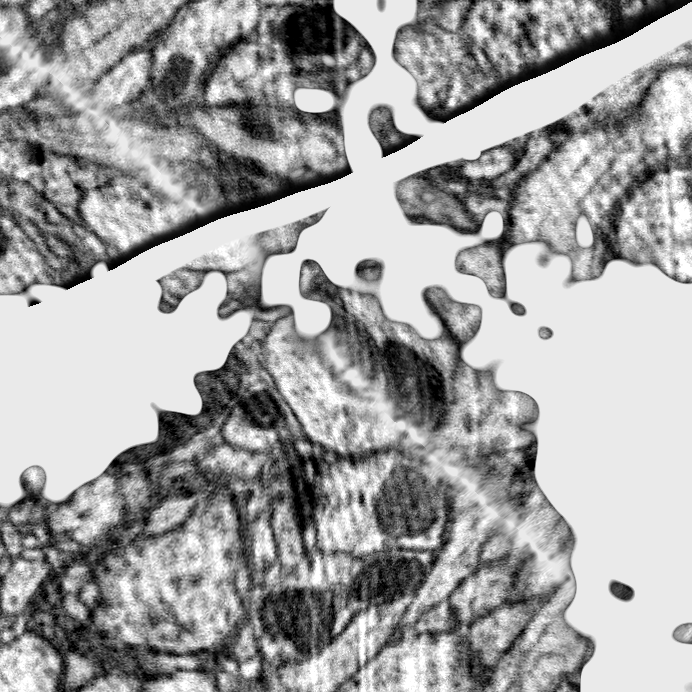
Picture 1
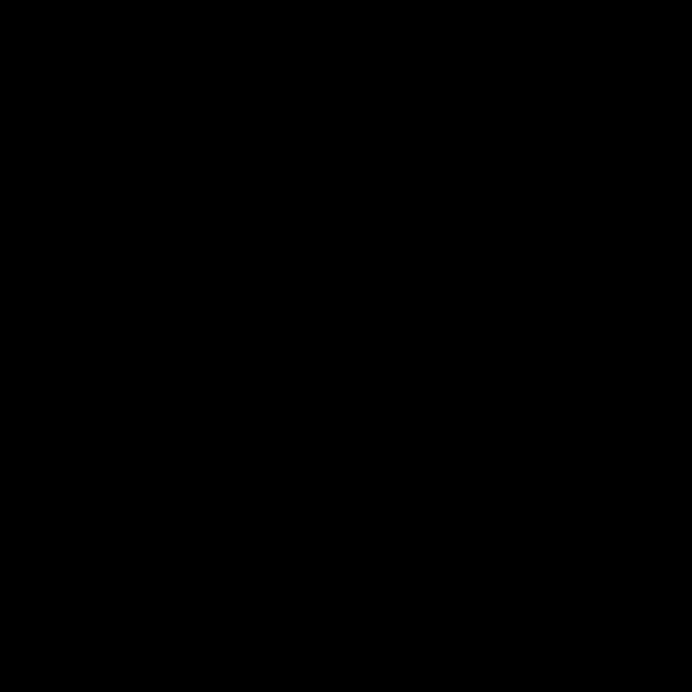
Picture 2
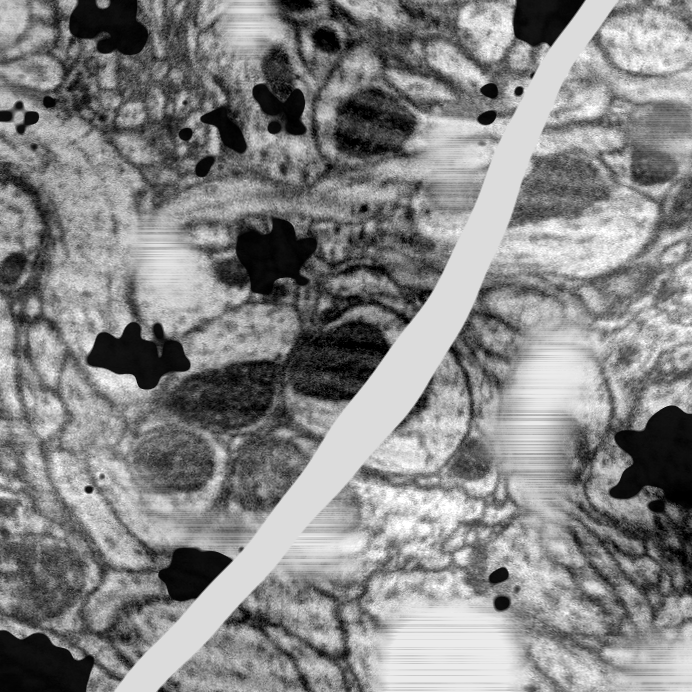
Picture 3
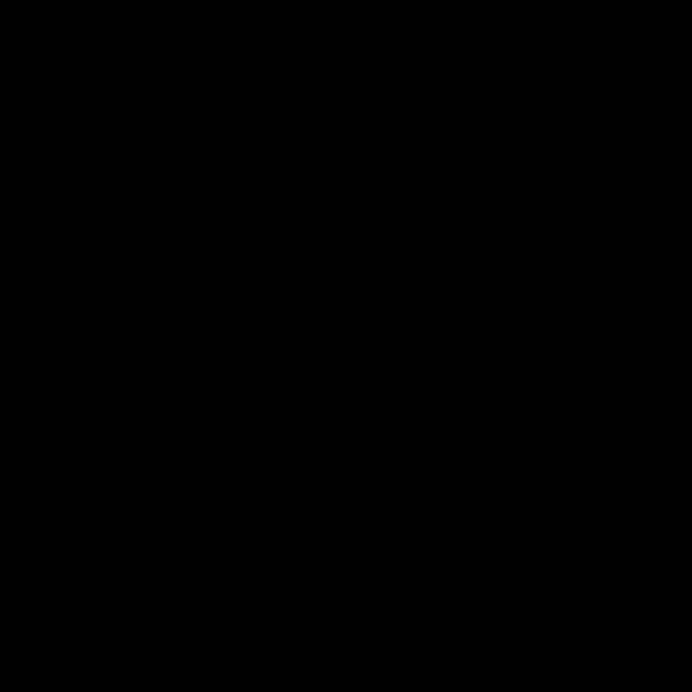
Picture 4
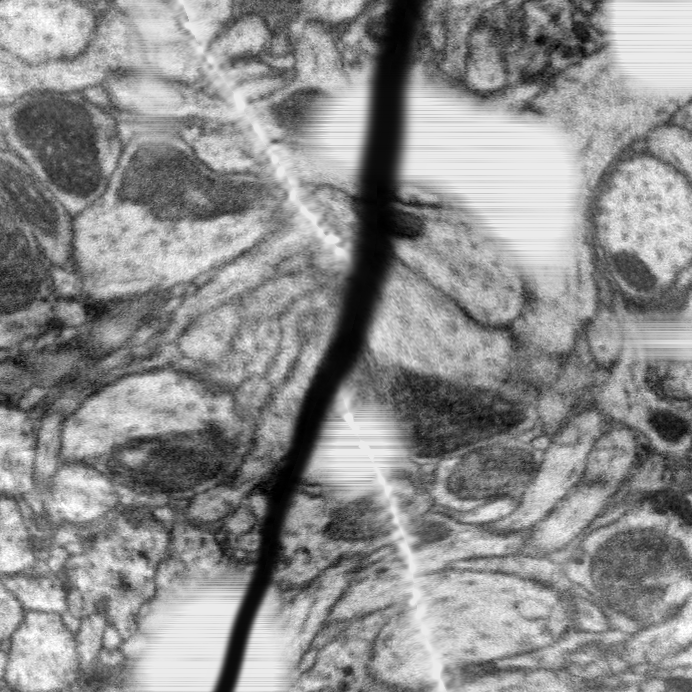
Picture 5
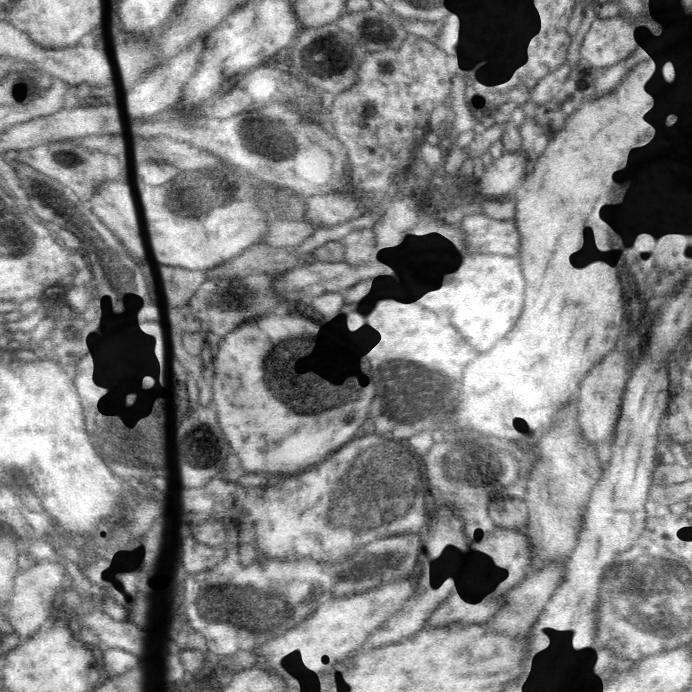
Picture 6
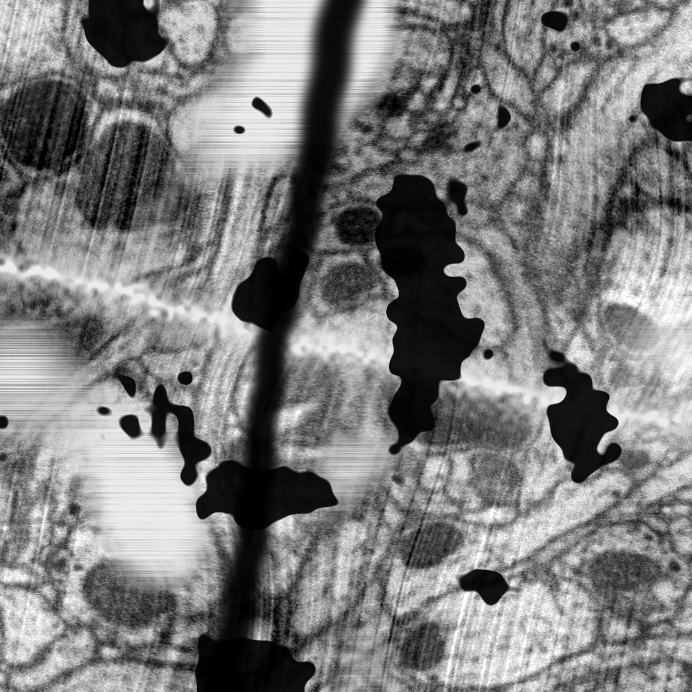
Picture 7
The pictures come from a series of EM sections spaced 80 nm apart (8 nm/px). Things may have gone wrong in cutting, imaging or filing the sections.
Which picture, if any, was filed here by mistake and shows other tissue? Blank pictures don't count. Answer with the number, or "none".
none

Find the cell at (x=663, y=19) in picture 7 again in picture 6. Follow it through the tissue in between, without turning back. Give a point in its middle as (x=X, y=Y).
(x=607, y=41)

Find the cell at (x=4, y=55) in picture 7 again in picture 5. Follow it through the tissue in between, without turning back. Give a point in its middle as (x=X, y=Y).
(x=37, y=24)

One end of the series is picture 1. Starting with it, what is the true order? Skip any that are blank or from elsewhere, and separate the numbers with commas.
1, 6, 3, 5, 7

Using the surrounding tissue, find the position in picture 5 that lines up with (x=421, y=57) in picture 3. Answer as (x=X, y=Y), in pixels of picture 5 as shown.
(x=263, y=44)

